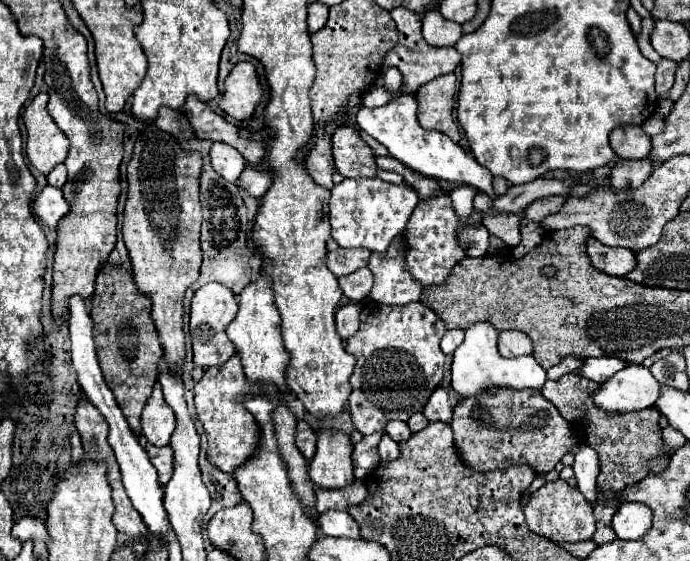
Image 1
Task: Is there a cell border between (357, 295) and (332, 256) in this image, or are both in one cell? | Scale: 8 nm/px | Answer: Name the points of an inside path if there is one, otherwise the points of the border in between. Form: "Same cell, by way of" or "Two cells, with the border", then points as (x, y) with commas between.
Two cells, with the border (338, 278), (344, 277), (349, 273), (353, 273), (353, 271), (357, 271), (357, 269), (361, 269), (361, 267), (368, 266)

